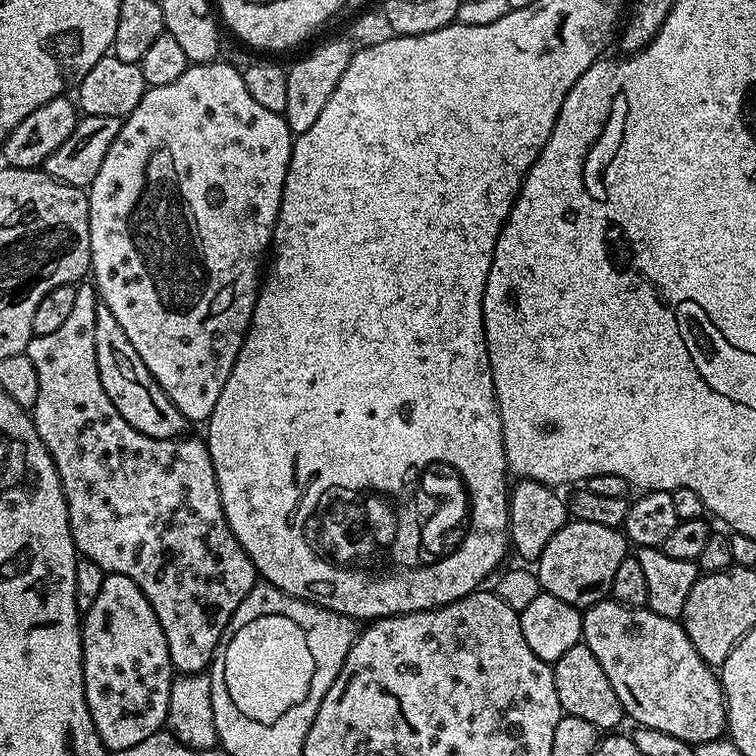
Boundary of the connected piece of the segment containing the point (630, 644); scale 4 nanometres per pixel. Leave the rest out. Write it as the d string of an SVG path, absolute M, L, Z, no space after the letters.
M605 598L583 609L582 612L582 642L598 658L602 670L606 670L606 678L610 678L610 686L614 686L614 694L618 694L618 702L622 702L624 715L630 721L637 720L635 723L641 728L653 728L662 730L662 734L674 734L674 738L682 738L682 742L690 745L705 744L711 740L719 740L725 735L728 727L728 711L724 705L724 687L720 684L719 675L707 664L694 650L694 642L686 634L683 623L680 620L671 620L662 614L654 614L647 606L643 608L627 608L625 604L620 604L617 600Z

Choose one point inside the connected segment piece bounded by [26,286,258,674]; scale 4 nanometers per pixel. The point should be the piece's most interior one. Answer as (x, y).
(149, 510)

